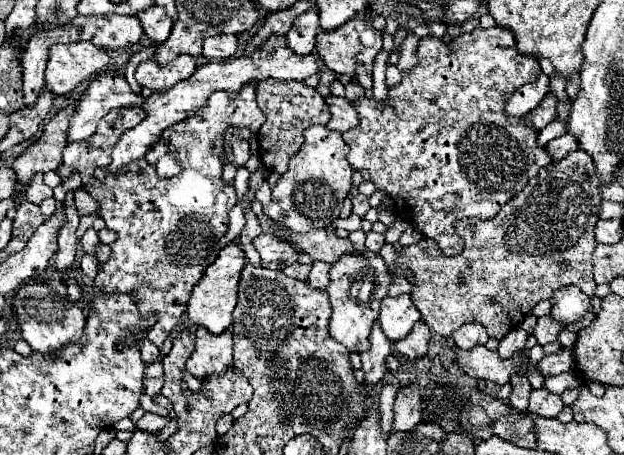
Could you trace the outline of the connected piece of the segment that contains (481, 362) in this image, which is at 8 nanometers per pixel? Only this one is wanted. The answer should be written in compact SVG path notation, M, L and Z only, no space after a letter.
M477 345L473 351L455 351L455 357L463 371L475 379L489 379L499 385L509 383L511 375L527 375L529 359L525 353L515 353L503 359L499 351L491 351L485 345Z

